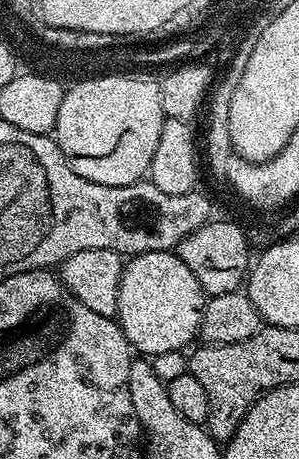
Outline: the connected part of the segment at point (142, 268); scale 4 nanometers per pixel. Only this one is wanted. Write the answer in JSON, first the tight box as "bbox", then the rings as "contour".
{"bbox":[117,250,204,356],"contour":[[[154,250],[126,259],[117,292],[117,321],[132,347],[143,353],[140,355],[154,356],[190,347],[196,341],[204,305],[203,286],[178,253]]]}

